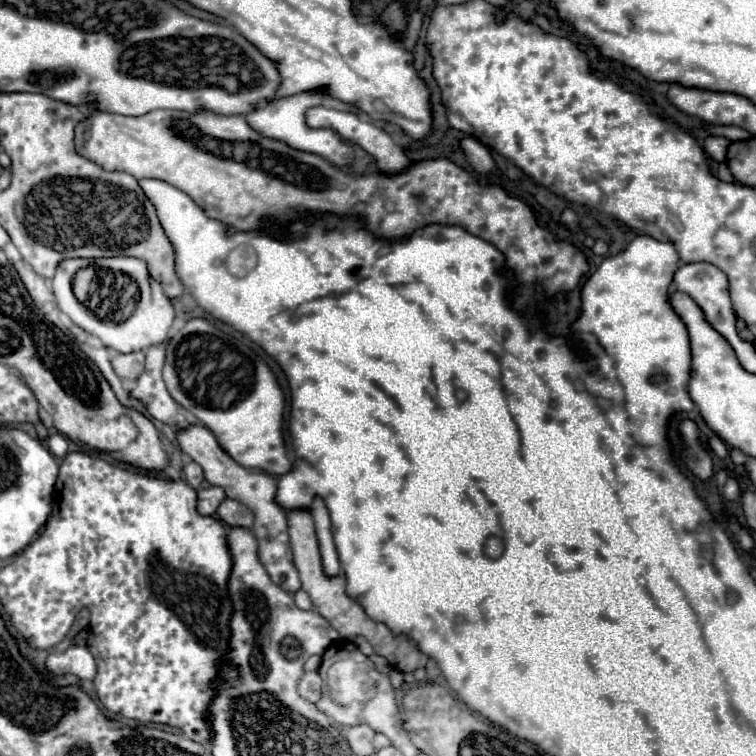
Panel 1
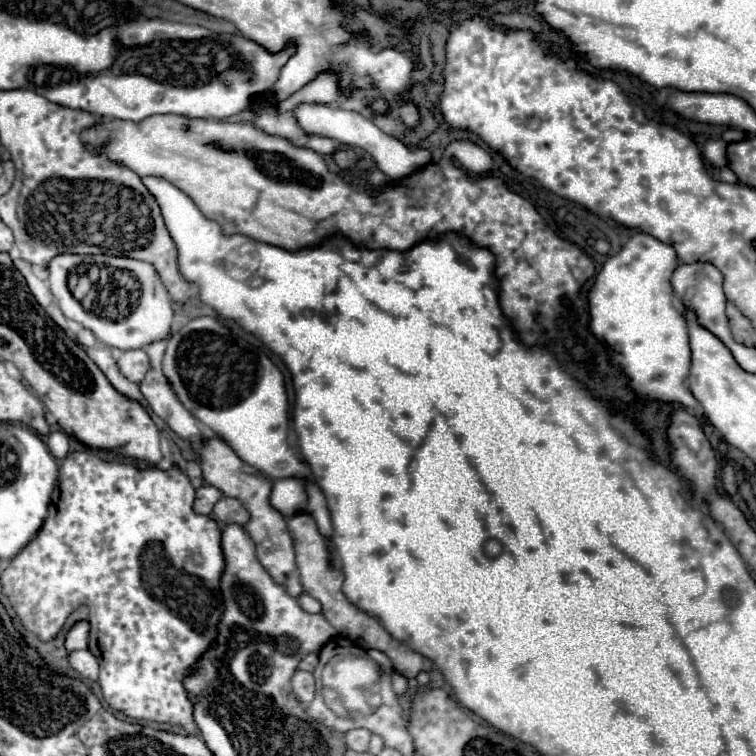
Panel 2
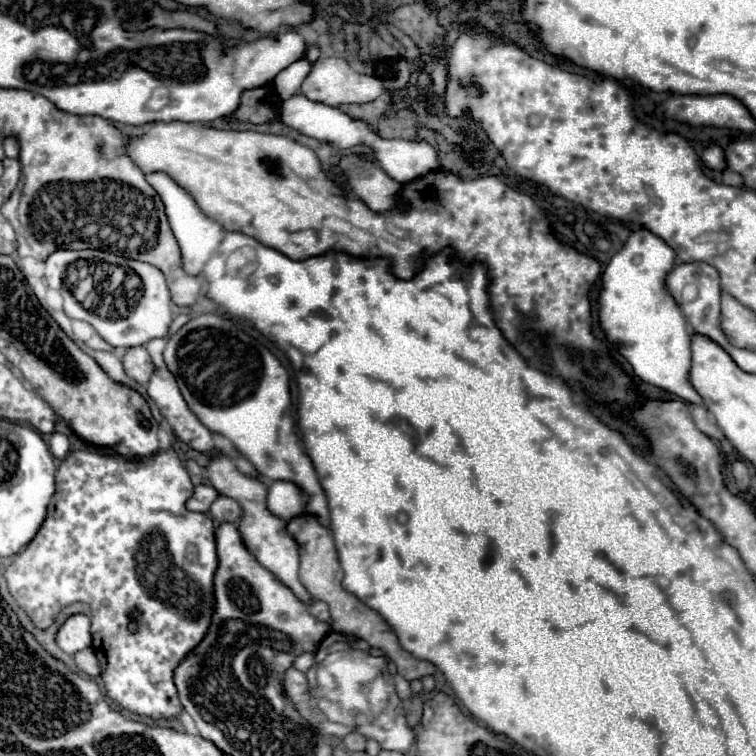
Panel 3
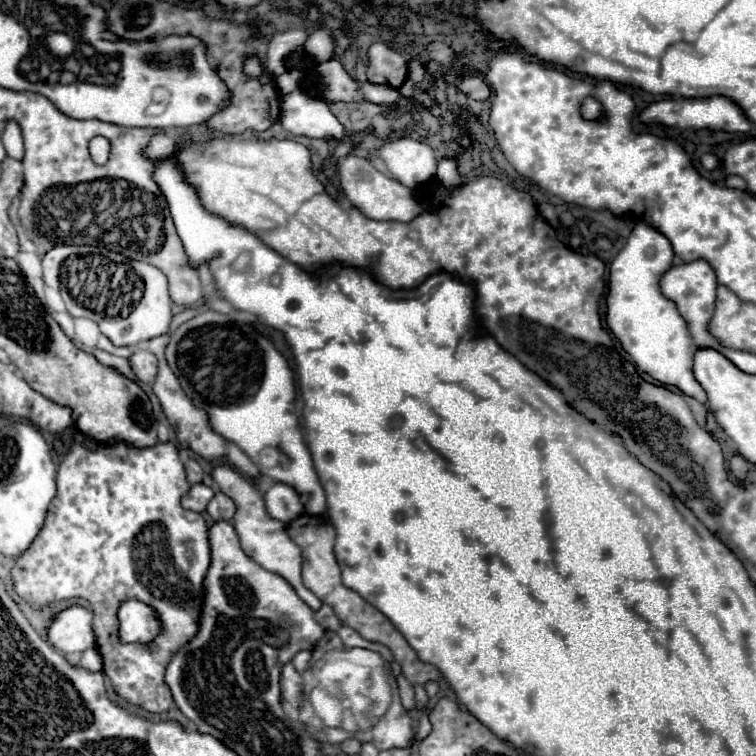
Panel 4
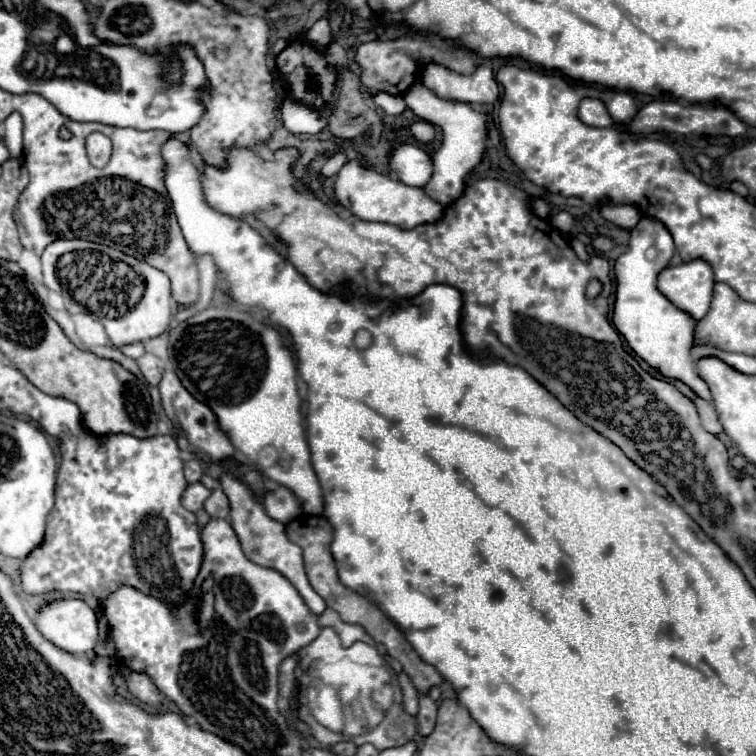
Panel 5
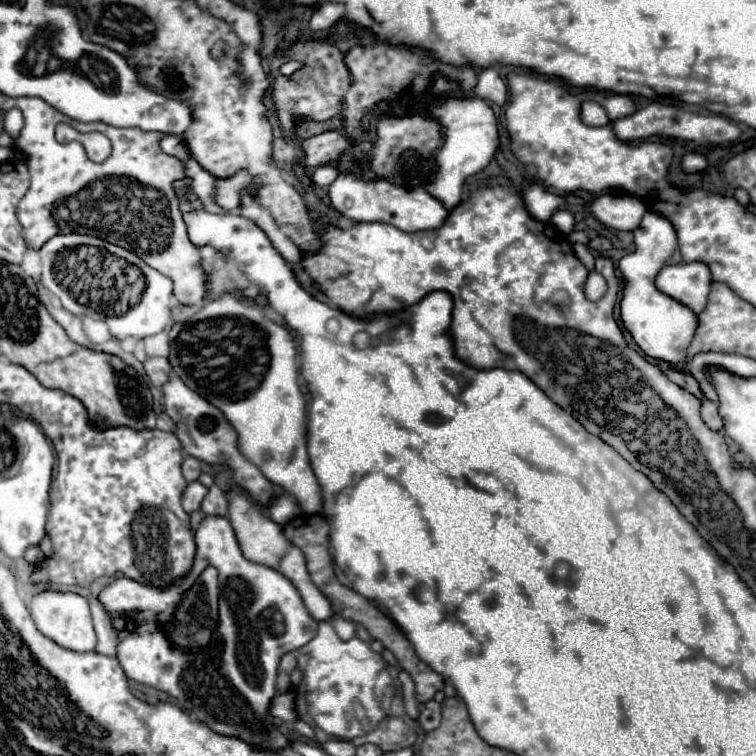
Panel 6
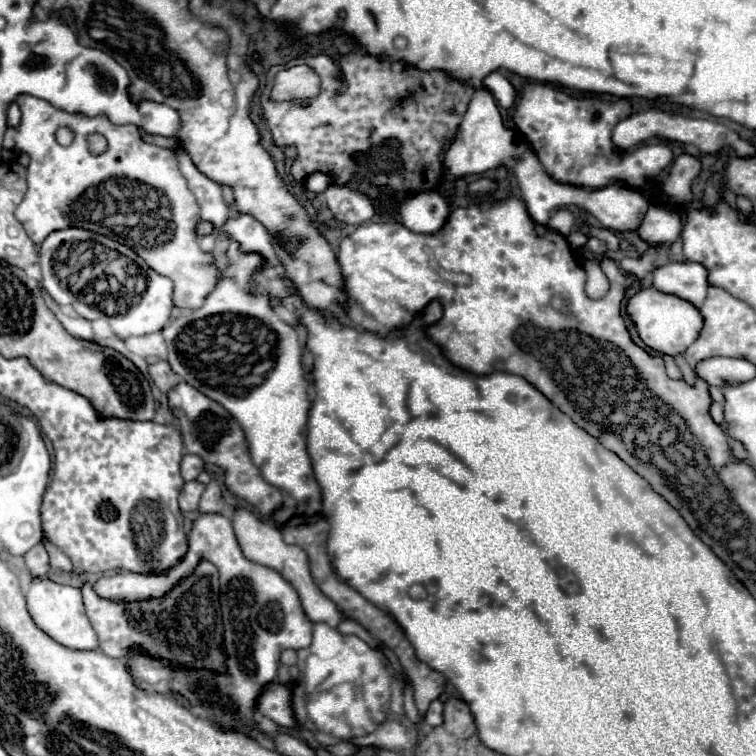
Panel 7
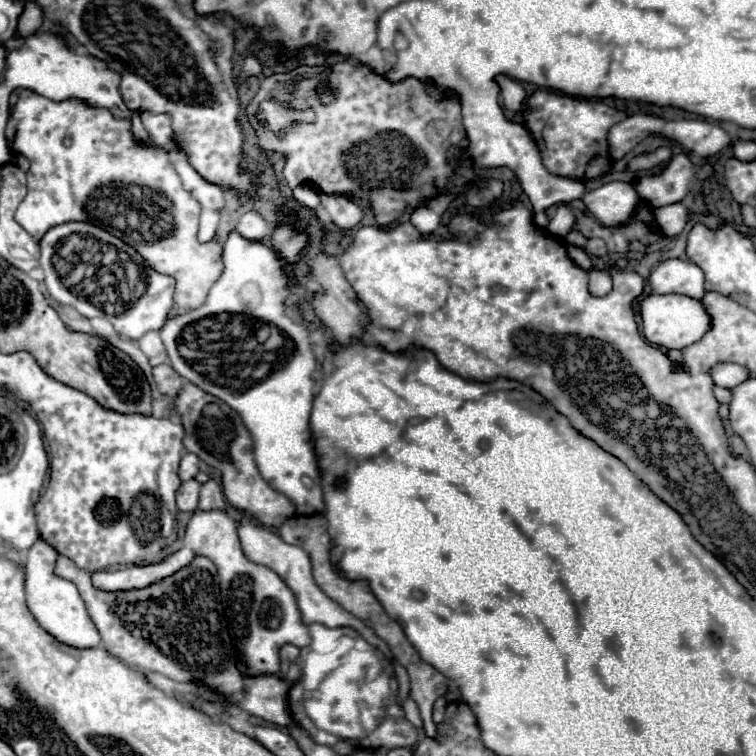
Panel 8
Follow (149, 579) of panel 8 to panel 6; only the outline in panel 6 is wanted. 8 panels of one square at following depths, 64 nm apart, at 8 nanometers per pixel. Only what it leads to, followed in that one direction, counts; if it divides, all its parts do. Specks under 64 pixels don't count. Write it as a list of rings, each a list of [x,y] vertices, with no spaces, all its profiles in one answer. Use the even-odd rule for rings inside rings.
[[[206,516],[200,522],[200,528],[196,530],[196,546],[198,546],[198,550],[196,550],[196,560],[194,560],[194,568],[192,568],[190,576],[178,580],[178,584],[174,584],[172,588],[158,590],[150,584],[138,584],[134,580],[126,580],[124,576],[120,576],[120,578],[112,580],[100,592],[100,602],[104,604],[106,612],[112,618],[112,624],[118,632],[118,654],[116,656],[120,660],[120,666],[124,668],[128,678],[132,678],[140,684],[152,686],[156,690],[162,690],[168,696],[176,698],[186,712],[194,714],[210,730],[214,730],[222,736],[240,738],[240,740],[248,742],[250,746],[254,746],[256,750],[280,752],[282,748],[290,746],[290,740],[288,740],[288,736],[278,732],[278,726],[272,724],[272,716],[270,716],[272,698],[278,694],[276,692],[276,670],[278,670],[280,658],[286,652],[302,648],[316,636],[318,622],[308,614],[302,598],[298,596],[298,590],[290,584],[290,580],[286,580],[278,570],[258,566],[242,556],[242,550],[236,542],[236,536],[234,536],[234,530],[232,530],[228,518]],[[206,562],[218,570],[218,582],[220,582],[222,590],[226,590],[228,594],[220,594],[218,632],[214,632],[214,636],[212,636],[210,650],[206,650],[202,654],[202,652],[190,652],[184,648],[176,648],[168,638],[166,628],[174,618],[174,612],[182,600],[184,590],[188,590],[192,586],[192,582],[202,574],[202,570],[206,568]],[[128,622],[132,622],[136,628],[128,630],[126,628]]]

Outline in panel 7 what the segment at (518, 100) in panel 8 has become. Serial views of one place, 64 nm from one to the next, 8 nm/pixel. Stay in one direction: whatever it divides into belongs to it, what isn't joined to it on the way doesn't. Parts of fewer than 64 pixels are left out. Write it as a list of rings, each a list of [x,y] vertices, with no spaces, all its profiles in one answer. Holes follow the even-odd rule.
[[[490,72],[482,84],[500,102],[502,108],[510,108],[514,104],[516,88],[500,72]]]

